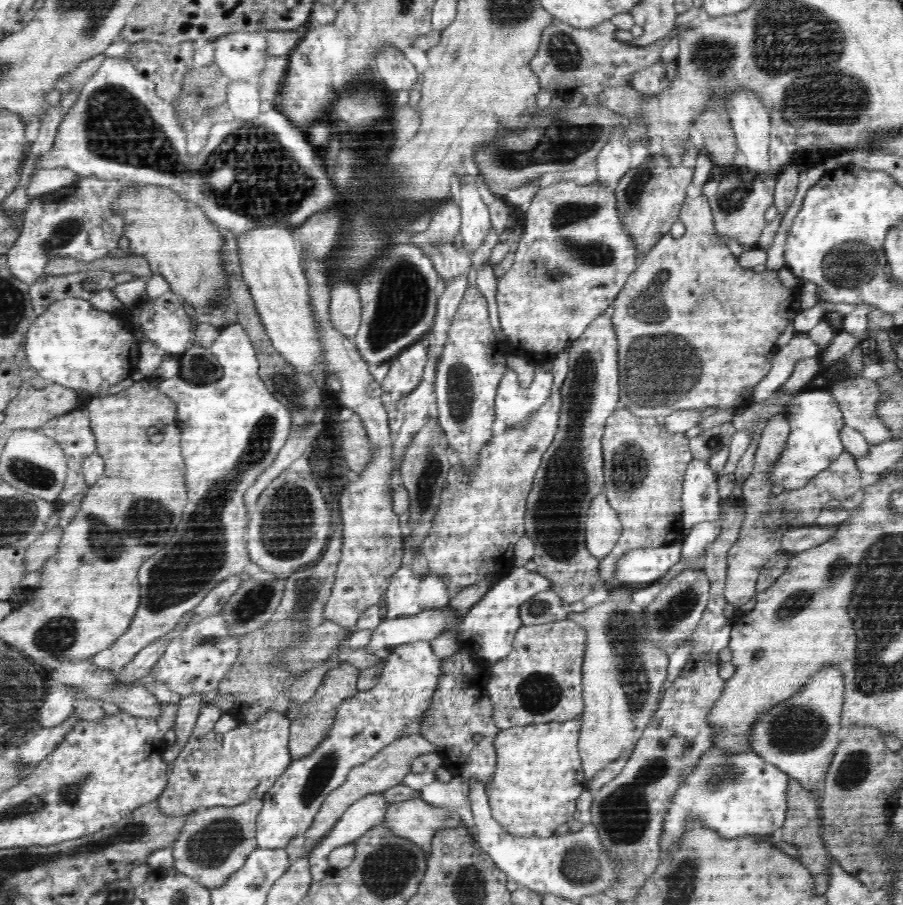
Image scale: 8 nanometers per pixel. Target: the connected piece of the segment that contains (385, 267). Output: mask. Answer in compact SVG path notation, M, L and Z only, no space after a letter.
M398 244L388 249L382 262L378 262L378 266L360 282L361 323L354 343L369 365L390 361L403 349L413 348L415 343L426 338L437 315L441 282L441 277L436 272L432 259L428 260L424 252L420 252L416 246Z

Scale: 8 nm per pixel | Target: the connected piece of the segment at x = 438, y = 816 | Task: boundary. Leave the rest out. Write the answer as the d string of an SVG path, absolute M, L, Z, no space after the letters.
M422 798L392 802L383 816L383 824L390 832L410 840L428 855L431 853L432 837L438 829L464 825L470 837L477 840L474 824L467 826L453 808L433 806Z

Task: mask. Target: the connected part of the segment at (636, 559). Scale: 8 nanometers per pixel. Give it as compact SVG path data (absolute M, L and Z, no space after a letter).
M682 541L670 546L634 548L628 550L616 564L616 577L620 581L649 584L662 578L676 562L681 560Z

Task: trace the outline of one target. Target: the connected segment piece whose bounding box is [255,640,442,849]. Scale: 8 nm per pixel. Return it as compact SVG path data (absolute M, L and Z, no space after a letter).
M416 640L390 649L380 680L374 688L366 692L356 692L356 696L346 698L342 706L338 708L338 714L334 718L334 724L330 728L330 734L312 754L298 758L290 763L290 766L281 774L271 789L261 798L262 808L256 821L256 840L260 848L285 848L288 842L300 834L304 835L310 828L314 817L318 814L320 806L328 794L344 784L348 773L358 765L368 762L376 753L379 753L385 746L392 744L399 739L408 724L412 724L414 718L421 716L428 708L432 695L436 690L439 678L442 675L441 659L434 654L430 642Z

